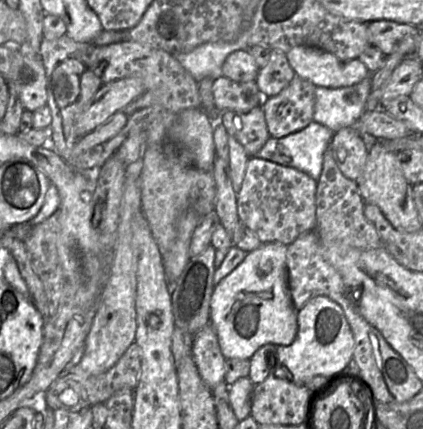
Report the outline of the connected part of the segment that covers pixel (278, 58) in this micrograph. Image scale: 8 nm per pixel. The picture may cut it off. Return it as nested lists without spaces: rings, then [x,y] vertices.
[[[274,49],[271,50],[267,64],[259,68],[255,80],[263,97],[269,98],[279,94],[295,75],[286,54]]]

